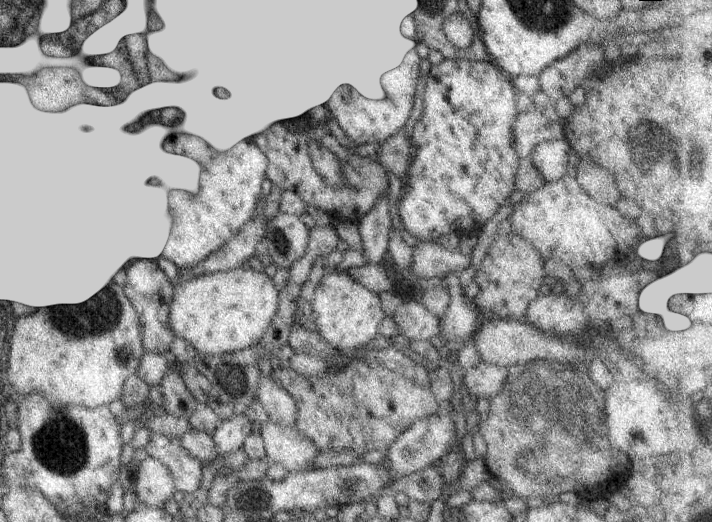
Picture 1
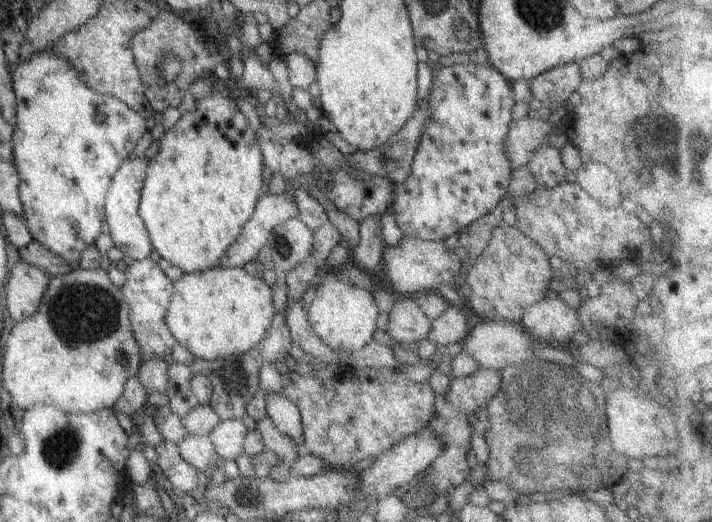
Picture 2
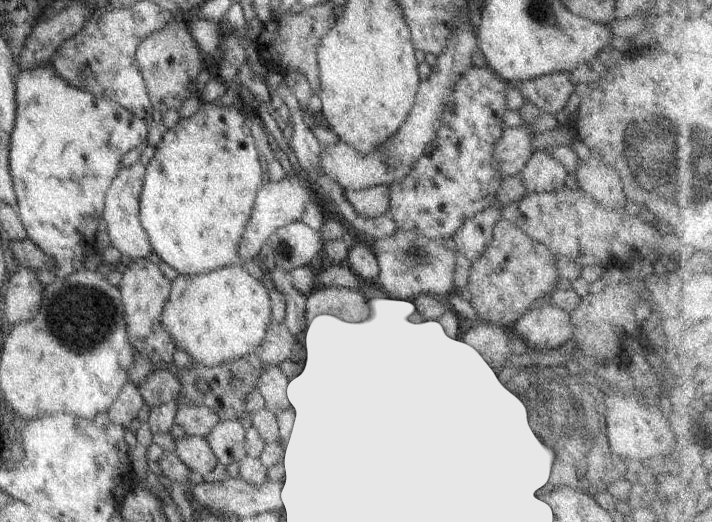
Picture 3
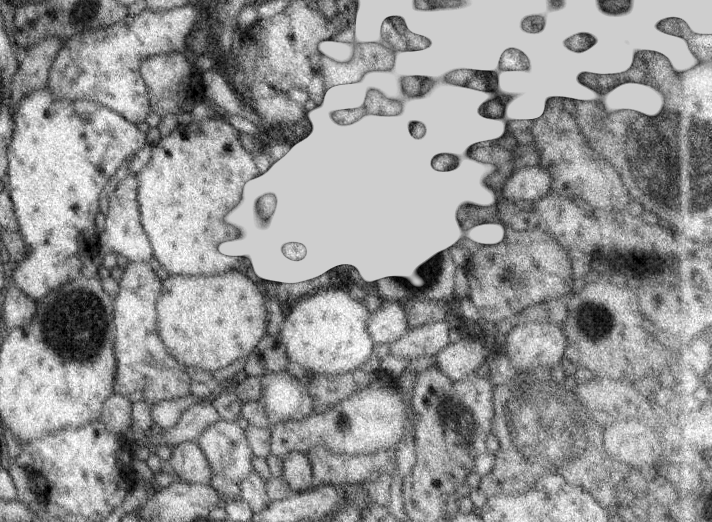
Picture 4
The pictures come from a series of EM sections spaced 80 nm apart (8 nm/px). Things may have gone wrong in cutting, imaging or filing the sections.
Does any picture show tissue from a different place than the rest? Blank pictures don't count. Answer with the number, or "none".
none

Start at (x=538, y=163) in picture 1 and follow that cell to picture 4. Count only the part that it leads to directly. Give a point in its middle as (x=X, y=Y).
(x=528, y=184)

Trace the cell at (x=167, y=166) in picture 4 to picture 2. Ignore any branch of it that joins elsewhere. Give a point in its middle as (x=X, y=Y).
(x=200, y=189)

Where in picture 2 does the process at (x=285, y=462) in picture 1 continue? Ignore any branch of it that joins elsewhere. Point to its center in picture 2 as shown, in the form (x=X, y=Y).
(x=272, y=439)

